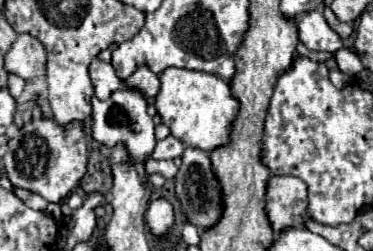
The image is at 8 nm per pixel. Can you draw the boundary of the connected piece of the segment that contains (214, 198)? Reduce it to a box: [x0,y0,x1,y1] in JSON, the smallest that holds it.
[176,147,222,229]

